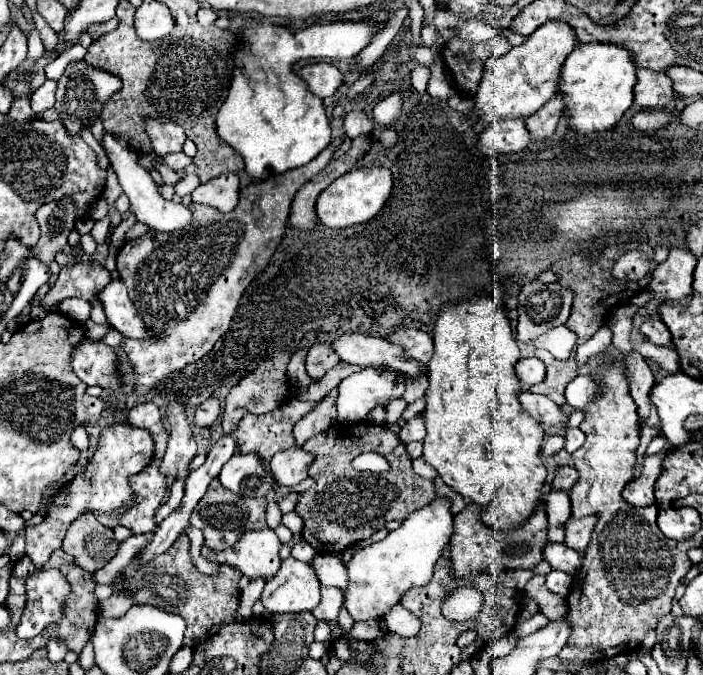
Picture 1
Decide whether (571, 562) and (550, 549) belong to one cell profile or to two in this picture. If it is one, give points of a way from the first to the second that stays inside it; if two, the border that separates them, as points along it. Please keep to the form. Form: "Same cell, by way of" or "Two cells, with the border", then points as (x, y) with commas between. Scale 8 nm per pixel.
Same cell, by way of (567, 558)

